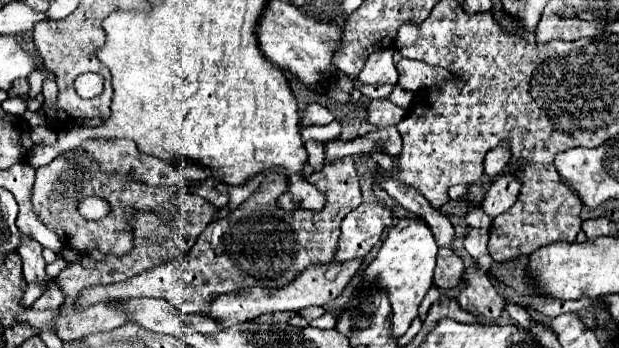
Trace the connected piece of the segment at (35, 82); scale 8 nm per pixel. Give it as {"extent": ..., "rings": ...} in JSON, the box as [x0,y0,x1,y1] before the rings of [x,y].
{"extent":[27,70,45,99],"rings":[[[35,70],[31,76],[27,76],[27,82],[29,82],[30,91],[28,93],[28,97],[33,99],[41,92],[41,84],[43,84],[43,80],[45,80],[45,72],[39,72],[39,70]]]}

